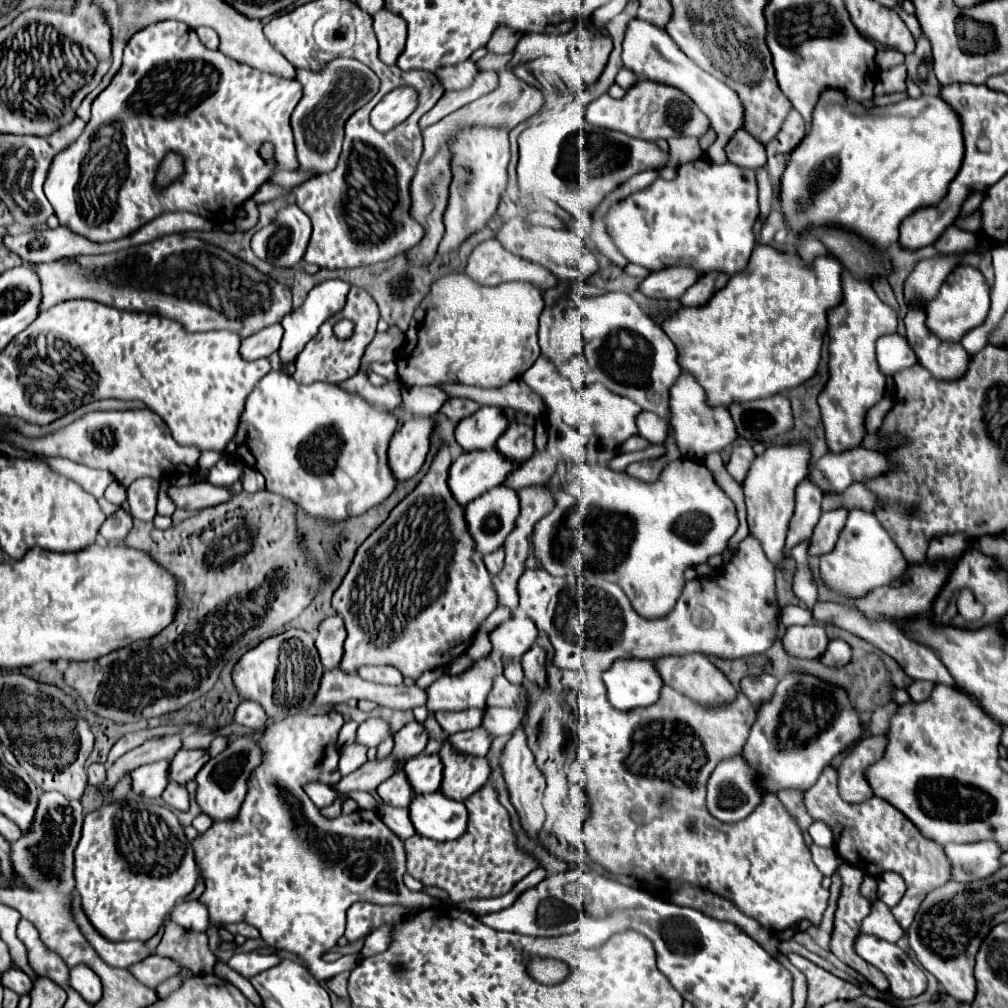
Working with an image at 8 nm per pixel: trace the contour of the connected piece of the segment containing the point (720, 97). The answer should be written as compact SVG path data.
M637 17L629 21L623 41L623 65L631 69L639 79L651 79L657 83L665 83L671 87L681 89L685 95L689 95L697 107L711 119L713 129L717 131L717 141L707 149L707 157L715 163L725 161L725 143L729 137L743 127L743 105L739 97L721 81L711 77L707 71L699 69L667 35L665 29L659 29L657 25L651 25L649 21L639 21Z

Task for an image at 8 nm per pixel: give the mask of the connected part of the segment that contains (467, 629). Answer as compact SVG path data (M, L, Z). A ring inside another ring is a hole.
M443 443L439 447L439 451L433 457L433 463L429 467L429 471L425 473L425 477L419 481L419 485L389 513L387 521L383 521L373 533L371 537L365 539L365 543L357 549L357 555L347 571L347 575L343 577L339 589L333 593L333 609L345 619L345 629L347 629L347 639L345 639L345 653L343 653L343 661L341 661L341 669L343 671L357 671L357 667L361 665L393 665L397 667L403 677L411 677L417 679L421 673L429 671L429 669L439 669L439 667L449 667L457 657L465 655L465 651L469 649L475 631L481 627L481 623L487 619L489 613L493 613L499 605L499 599L495 597L495 589L491 589L491 575L483 563L483 557L479 553L475 553L473 549L473 539L467 531L467 523L463 517L463 507L459 507L459 503L453 499L449 487L447 487L447 471L451 467L451 451L449 445Z

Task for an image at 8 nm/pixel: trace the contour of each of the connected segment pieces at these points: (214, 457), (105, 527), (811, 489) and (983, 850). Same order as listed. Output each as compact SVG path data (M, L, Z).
M201 451L199 467L201 469L211 469L219 459L221 459L221 453L217 453L217 451Z
M119 509L115 515L107 517L107 521L101 525L99 533L101 533L107 541L125 539L127 533L131 531L131 525L133 525L133 517L131 517L129 513L125 513L123 509Z
M805 477L805 481L801 481L797 485L795 515L791 519L789 533L787 533L787 549L785 549L787 555L793 545L811 537L813 527L817 525L817 521L821 517L821 499L823 499L823 495L821 495L819 485L811 485L809 477Z
M991 841L967 843L967 845L945 845L945 853L953 863L953 879L955 881L977 881L995 873L999 865L1001 849Z

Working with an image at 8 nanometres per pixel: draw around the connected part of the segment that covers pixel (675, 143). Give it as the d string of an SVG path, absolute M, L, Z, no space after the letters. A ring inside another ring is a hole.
M673 137L669 141L669 167L679 167L687 161L703 157L705 151L699 145L699 139L695 137Z

